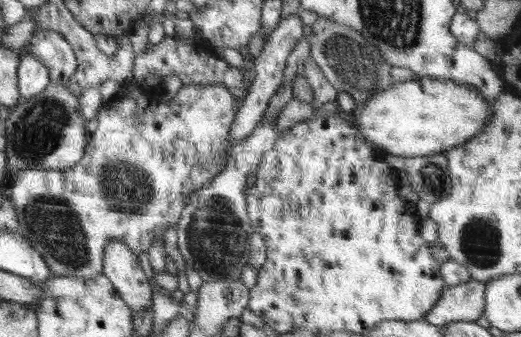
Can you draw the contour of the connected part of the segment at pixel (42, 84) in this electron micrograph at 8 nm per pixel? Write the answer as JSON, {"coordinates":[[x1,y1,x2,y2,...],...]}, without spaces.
{"coordinates":[[32,55,22,56,17,76,22,97,27,98,40,95,49,87,52,80,49,76,49,68]]}

